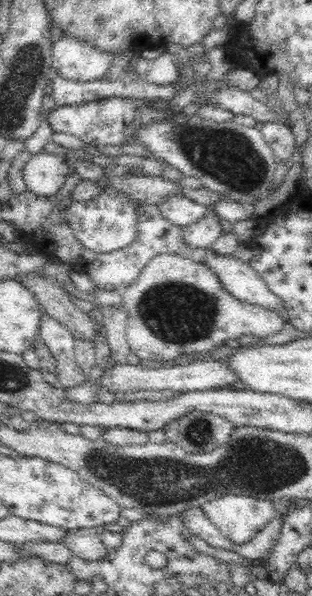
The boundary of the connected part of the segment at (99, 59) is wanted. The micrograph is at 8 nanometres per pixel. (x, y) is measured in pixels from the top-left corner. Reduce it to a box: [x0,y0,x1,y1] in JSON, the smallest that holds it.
[51,34,113,82]

